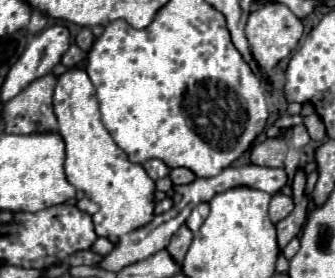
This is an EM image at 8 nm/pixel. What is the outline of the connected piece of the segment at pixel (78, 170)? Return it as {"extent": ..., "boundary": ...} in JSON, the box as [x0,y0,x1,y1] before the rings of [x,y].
{"extent":[53,69,155,239],"boundary":[[[67,69],[57,79],[53,107],[59,121],[59,133],[67,145],[67,181],[75,189],[85,191],[85,195],[101,207],[101,213],[105,217],[103,225],[111,231],[111,237],[119,239],[125,233],[149,223],[153,219],[155,183],[149,179],[141,165],[127,159],[127,155],[115,145],[111,135],[103,127],[95,87],[83,69]]]}

